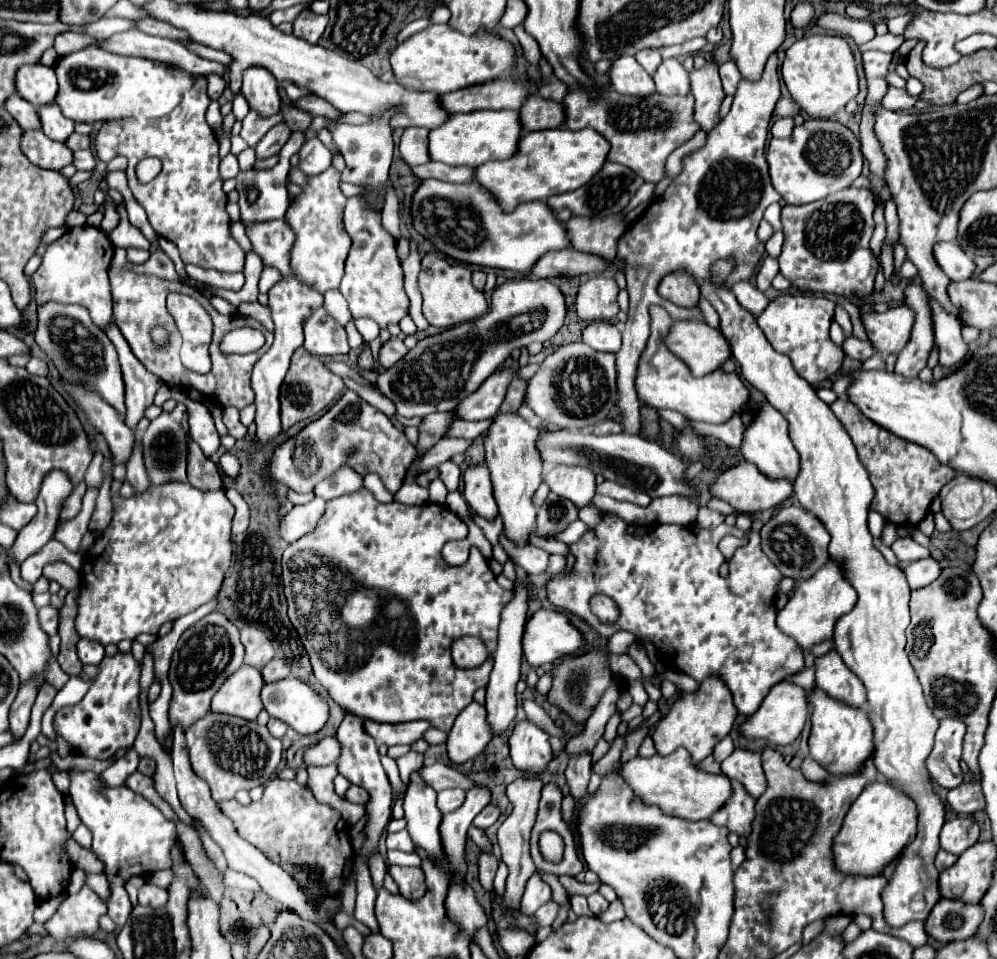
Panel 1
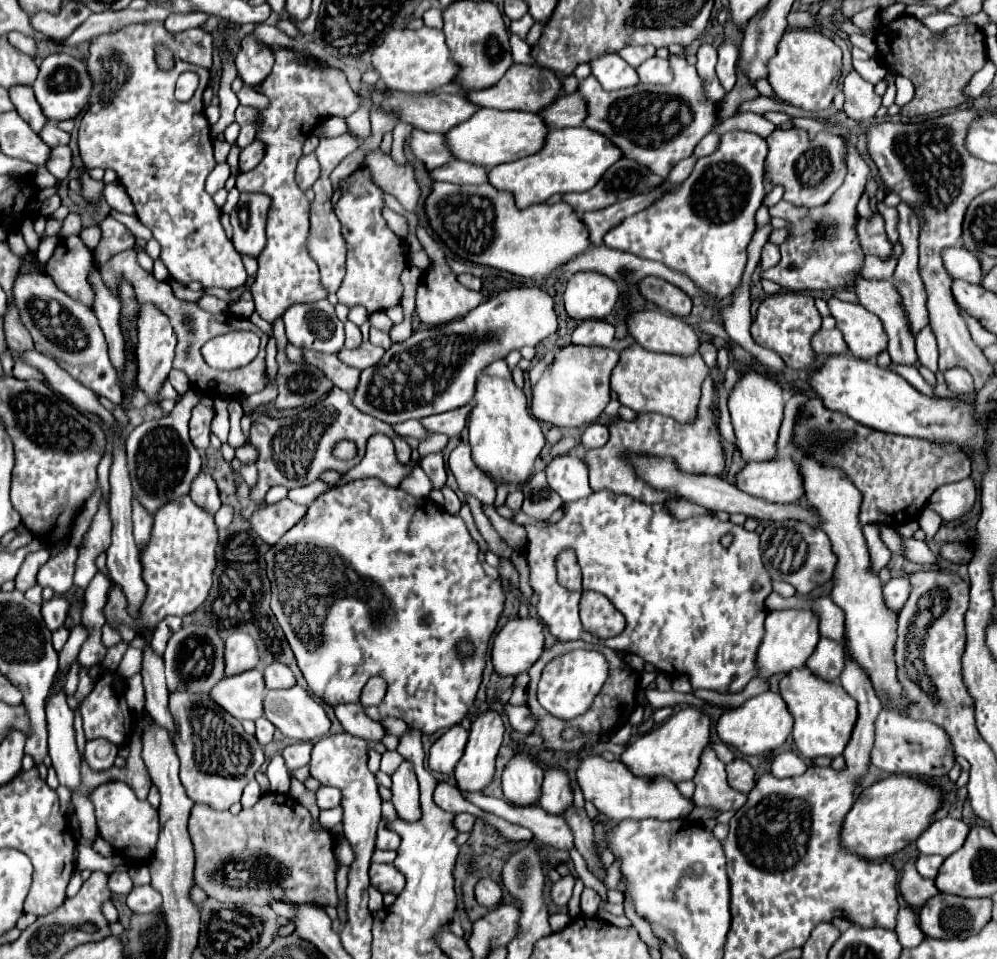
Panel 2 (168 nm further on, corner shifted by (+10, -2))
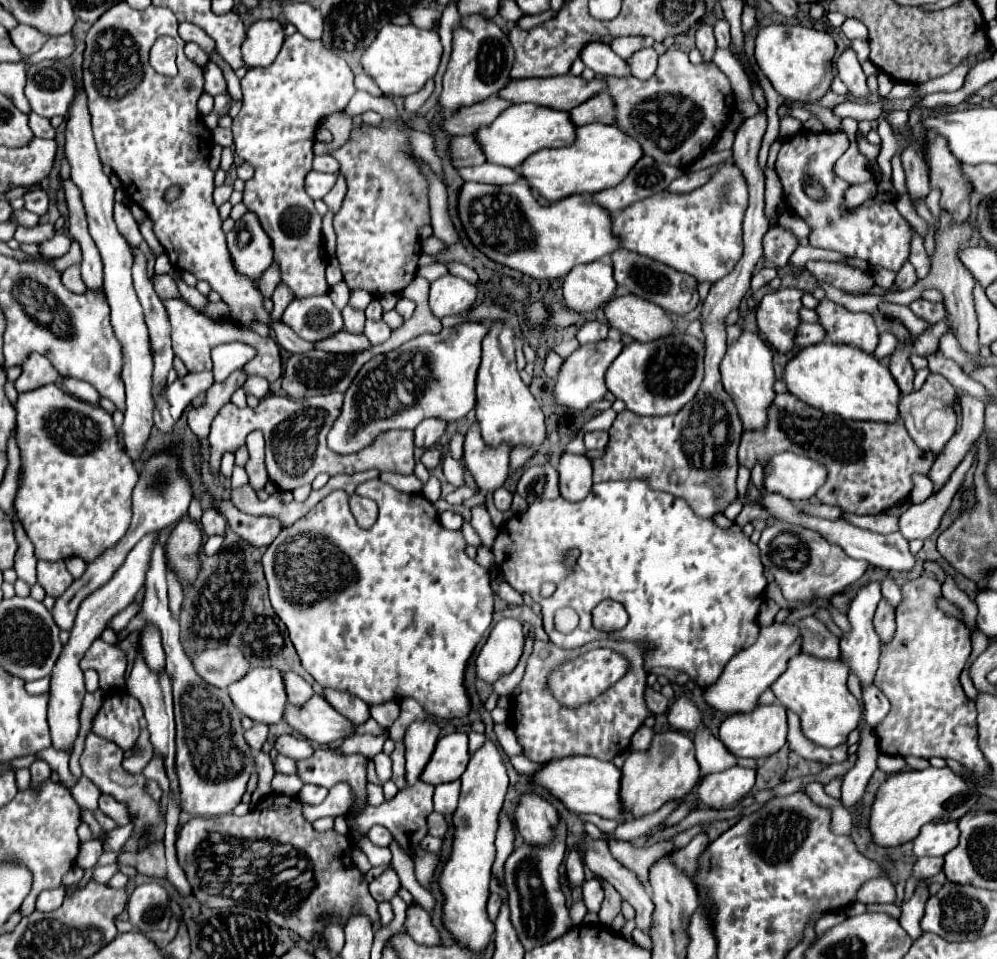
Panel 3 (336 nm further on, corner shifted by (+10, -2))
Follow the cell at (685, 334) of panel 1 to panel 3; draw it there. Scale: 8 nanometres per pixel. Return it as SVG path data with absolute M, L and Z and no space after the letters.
M633 294L619 296L607 302L605 316L609 324L621 334L627 334L643 344L669 336L675 330L675 324L661 306L643 302L639 296Z

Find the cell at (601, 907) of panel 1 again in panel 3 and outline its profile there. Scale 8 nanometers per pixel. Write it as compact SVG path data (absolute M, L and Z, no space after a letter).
M585 880L583 882L583 902L587 906L589 912L599 912L601 908L601 902L603 902L603 890L601 890L601 884L599 880Z

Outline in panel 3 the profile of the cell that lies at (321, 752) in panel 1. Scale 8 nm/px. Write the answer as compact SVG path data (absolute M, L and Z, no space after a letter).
M283 734L277 738L275 742L275 748L279 750L279 754L283 756L289 756L293 760L305 760L313 754L313 744L305 738L299 738L299 736L293 736L293 734Z

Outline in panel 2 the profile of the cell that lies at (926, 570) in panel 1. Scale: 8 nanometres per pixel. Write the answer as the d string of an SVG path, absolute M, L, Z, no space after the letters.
M909 576L891 578L883 586L883 600L887 602L887 608L893 610L895 614L899 614L899 610L903 608L905 600L907 600L907 594L909 594Z

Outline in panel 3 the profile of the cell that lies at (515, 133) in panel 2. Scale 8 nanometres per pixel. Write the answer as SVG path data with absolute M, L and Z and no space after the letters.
M513 104L505 108L489 126L479 126L473 134L481 146L487 162L517 168L527 156L543 148L563 148L575 140L575 126L569 120L569 112L543 108L537 104Z

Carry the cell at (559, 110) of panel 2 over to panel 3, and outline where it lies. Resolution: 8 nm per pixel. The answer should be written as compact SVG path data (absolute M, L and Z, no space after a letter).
M599 92L591 96L587 102L575 106L569 114L575 126L583 126L591 122L615 124L615 108L611 106L611 98L607 98L607 92Z

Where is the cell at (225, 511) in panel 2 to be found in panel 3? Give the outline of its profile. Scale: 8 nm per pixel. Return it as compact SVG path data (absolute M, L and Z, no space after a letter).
M214 535L208 538L207 542L203 545L203 553L212 556L221 550L223 544L223 537Z

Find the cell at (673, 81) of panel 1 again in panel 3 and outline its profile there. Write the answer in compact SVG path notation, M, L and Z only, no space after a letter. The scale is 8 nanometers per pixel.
M653 48L639 50L639 54L633 54L627 64L631 66L631 74L637 76L639 80L647 80L655 74L657 70L657 52Z

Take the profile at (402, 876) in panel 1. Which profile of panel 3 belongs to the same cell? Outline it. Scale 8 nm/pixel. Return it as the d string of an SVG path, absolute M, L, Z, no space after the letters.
M387 868L381 876L377 876L373 882L369 882L369 892L377 902L391 900L399 892L399 876L393 868Z

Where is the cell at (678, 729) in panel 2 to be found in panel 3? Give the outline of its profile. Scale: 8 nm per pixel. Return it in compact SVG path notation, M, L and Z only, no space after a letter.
M679 730L657 734L651 746L643 752L629 752L621 770L621 800L637 818L659 810L671 798L687 796L699 780L699 764L695 762L693 740L689 738L689 734Z

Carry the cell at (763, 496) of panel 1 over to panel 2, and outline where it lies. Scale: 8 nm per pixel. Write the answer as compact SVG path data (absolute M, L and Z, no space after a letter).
M789 456L765 462L749 462L735 476L735 480L743 492L777 504L795 502L805 494L799 464Z

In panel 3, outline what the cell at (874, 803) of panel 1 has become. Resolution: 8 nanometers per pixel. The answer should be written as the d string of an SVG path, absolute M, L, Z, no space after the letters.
M927 768L927 770L907 770L889 776L877 790L871 804L867 830L871 842L881 848L897 848L905 842L917 838L921 826L927 822L959 820L969 810L973 810L979 794L967 782L963 782L949 768Z

